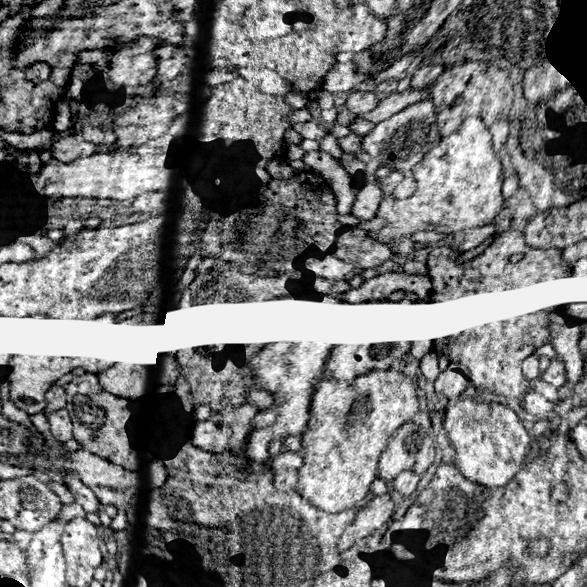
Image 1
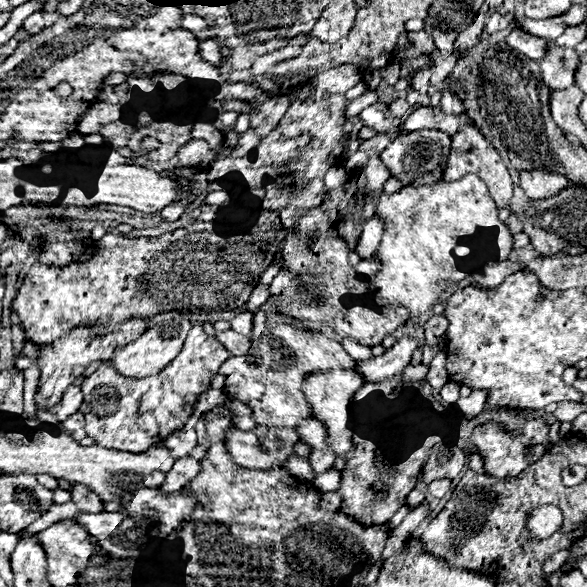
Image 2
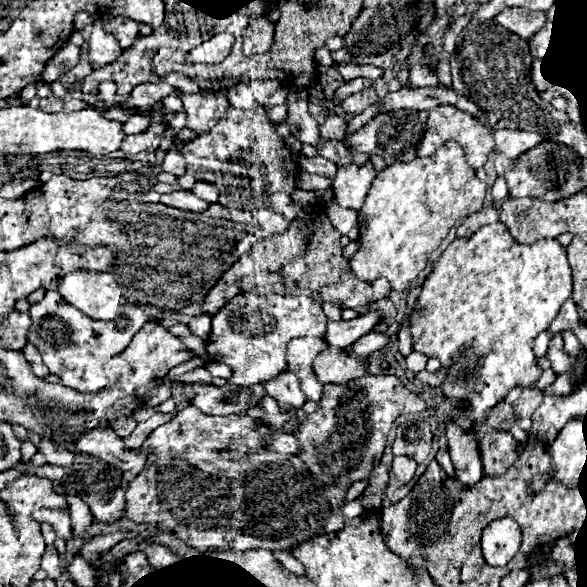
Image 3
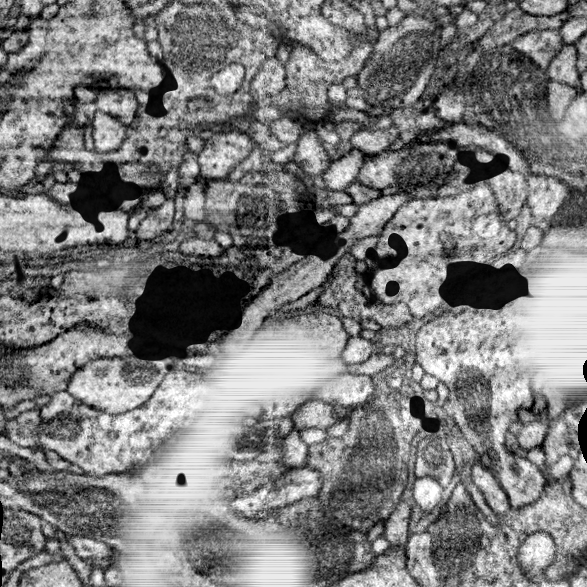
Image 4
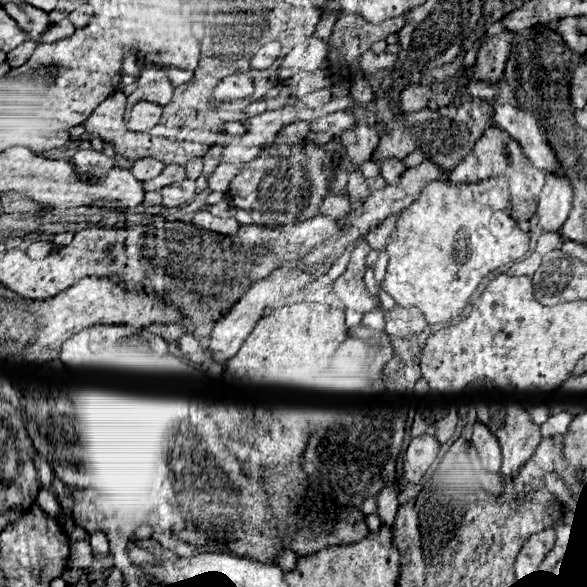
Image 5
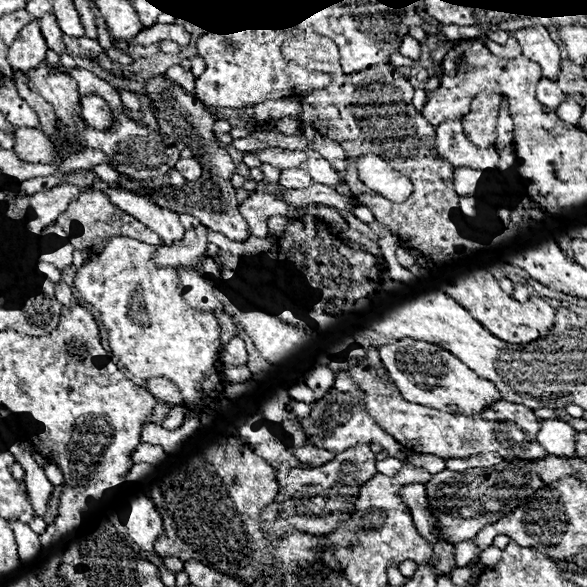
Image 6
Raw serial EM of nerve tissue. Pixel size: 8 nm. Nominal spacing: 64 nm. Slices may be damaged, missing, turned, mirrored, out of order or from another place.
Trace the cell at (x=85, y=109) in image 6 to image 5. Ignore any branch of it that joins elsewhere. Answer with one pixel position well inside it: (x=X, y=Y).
(x=489, y=63)

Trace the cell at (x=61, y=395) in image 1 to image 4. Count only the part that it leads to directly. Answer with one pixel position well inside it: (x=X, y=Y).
(x=23, y=432)

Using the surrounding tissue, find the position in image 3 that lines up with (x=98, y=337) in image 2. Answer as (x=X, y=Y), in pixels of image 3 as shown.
(x=46, y=263)

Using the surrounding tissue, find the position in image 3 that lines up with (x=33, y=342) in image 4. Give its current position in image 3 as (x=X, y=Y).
(x=20, y=239)

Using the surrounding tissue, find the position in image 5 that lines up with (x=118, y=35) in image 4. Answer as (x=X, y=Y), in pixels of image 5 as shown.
(x=168, y=16)

